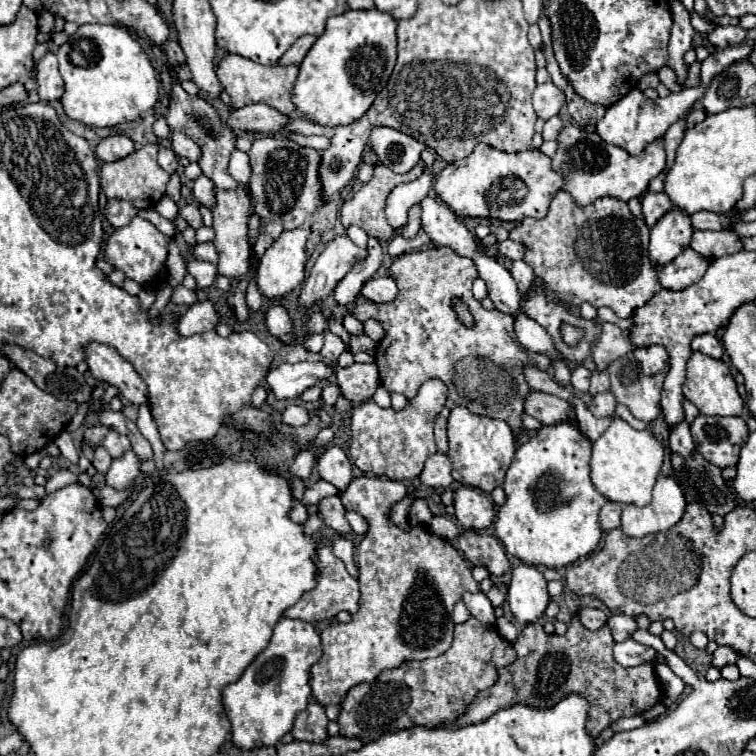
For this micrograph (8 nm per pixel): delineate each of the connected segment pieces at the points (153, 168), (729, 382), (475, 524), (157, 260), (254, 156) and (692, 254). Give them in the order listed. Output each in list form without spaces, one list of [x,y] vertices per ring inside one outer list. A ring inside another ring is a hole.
[[[144,145],[142,149],[130,153],[124,159],[104,163],[100,167],[100,187],[108,199],[128,199],[136,209],[150,209],[154,207],[166,191],[166,181],[168,173],[156,163],[158,155],[158,145]]]
[[[694,351],[686,365],[686,383],[684,383],[684,397],[692,401],[702,413],[706,415],[720,415],[720,417],[732,417],[742,415],[744,401],[740,393],[736,391],[734,377],[730,375],[728,365],[722,359],[708,357],[700,351]]]
[[[470,487],[456,489],[456,521],[472,531],[484,531],[494,521],[494,505],[486,493]]]
[[[134,217],[126,227],[114,229],[108,235],[106,245],[104,245],[104,259],[110,265],[114,265],[114,269],[120,269],[126,275],[126,279],[136,281],[142,287],[156,285],[162,281],[160,273],[164,271],[166,255],[168,255],[166,235],[162,235],[150,221],[146,221],[142,217]]]
[[[264,137],[252,143],[250,157],[250,193],[256,203],[256,215],[260,217],[258,239],[252,247],[252,261],[260,261],[264,251],[278,241],[284,231],[298,229],[322,203],[318,185],[318,151],[300,147],[280,137]]]
[[[686,247],[674,261],[662,265],[658,269],[658,279],[664,289],[670,291],[682,291],[690,285],[694,285],[702,275],[706,273],[708,261],[698,255],[694,249]]]

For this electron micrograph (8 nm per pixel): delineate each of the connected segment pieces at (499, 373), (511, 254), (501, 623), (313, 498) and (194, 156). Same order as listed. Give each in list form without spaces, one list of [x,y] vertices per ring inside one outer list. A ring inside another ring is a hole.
[[[442,247],[442,249],[428,249],[428,251],[414,251],[414,253],[404,253],[400,257],[392,259],[390,265],[390,277],[396,281],[398,285],[398,297],[392,303],[372,303],[368,299],[356,303],[354,307],[354,315],[360,321],[366,319],[376,319],[382,323],[384,327],[384,339],[376,345],[376,365],[380,371],[380,381],[382,385],[390,391],[390,393],[402,393],[406,399],[412,399],[418,391],[418,387],[432,377],[438,377],[446,383],[448,387],[448,401],[444,405],[444,411],[438,415],[436,425],[434,425],[434,435],[436,435],[436,445],[438,445],[438,453],[446,453],[448,449],[448,441],[446,441],[446,419],[448,413],[454,405],[466,405],[468,409],[474,409],[474,413],[478,415],[488,415],[488,417],[496,417],[506,421],[514,433],[522,431],[522,421],[520,421],[520,413],[524,411],[524,397],[528,393],[528,385],[522,377],[522,367],[524,365],[536,365],[542,371],[548,371],[548,367],[552,365],[552,359],[548,355],[542,353],[534,353],[528,351],[518,339],[514,331],[514,321],[516,317],[510,313],[502,313],[502,311],[486,311],[482,309],[482,305],[474,299],[472,295],[472,283],[478,277],[475,265],[470,265],[470,261],[466,261],[466,257],[458,257],[456,253],[450,253],[450,249]],[[452,297],[460,297],[464,303],[468,303],[476,325],[472,329],[464,327],[458,319],[456,313],[450,307],[450,299]]]
[[[512,239],[502,241],[502,243],[498,245],[498,251],[500,251],[504,257],[512,259],[512,261],[524,259],[524,255],[526,255],[526,247],[524,247],[522,243],[518,243],[518,241],[512,241]]]
[[[500,617],[498,621],[496,621],[496,629],[498,629],[498,633],[502,633],[502,637],[506,637],[506,641],[514,641],[514,637],[518,635],[518,631],[516,631],[516,627],[506,619],[506,617]]]
[[[320,479],[318,483],[314,483],[312,487],[306,489],[306,493],[304,493],[304,497],[302,497],[302,503],[306,503],[306,505],[316,505],[318,501],[322,501],[322,499],[326,499],[326,497],[332,497],[332,495],[338,495],[338,493],[340,493],[340,491],[338,491],[334,485],[330,485],[328,481]]]
[[[172,131],[170,145],[172,145],[172,151],[178,157],[186,157],[188,161],[198,161],[198,157],[200,157],[198,145],[190,137],[186,137],[184,133],[180,133],[180,131]]]

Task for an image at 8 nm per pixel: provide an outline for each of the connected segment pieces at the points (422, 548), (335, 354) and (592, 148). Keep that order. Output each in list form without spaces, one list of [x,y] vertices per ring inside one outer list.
[[[358,477],[350,487],[340,493],[346,511],[354,511],[368,521],[366,537],[358,545],[358,569],[360,569],[360,609],[352,615],[350,623],[332,623],[324,627],[322,659],[312,667],[312,693],[320,705],[340,703],[350,687],[374,681],[384,669],[402,665],[404,661],[422,661],[442,655],[452,645],[452,609],[464,593],[480,593],[480,583],[472,577],[468,561],[452,547],[450,541],[436,537],[428,531],[428,525],[408,523],[410,529],[402,529],[390,521],[390,509],[402,499],[402,483],[386,477]]]
[[[326,329],[326,331],[324,331],[324,347],[322,347],[320,355],[322,355],[326,361],[330,361],[332,365],[336,365],[340,353],[344,353],[344,351],[346,351],[346,343],[344,343],[338,335],[334,335],[334,333],[330,333],[330,331]]]
[[[566,125],[566,127],[562,129],[558,141],[560,141],[560,147],[558,147],[556,155],[552,157],[552,169],[558,171],[558,173],[566,179],[564,189],[570,191],[570,195],[574,197],[574,201],[576,201],[578,205],[590,205],[590,203],[594,203],[594,201],[600,199],[600,197],[616,197],[616,199],[622,199],[622,201],[628,201],[628,199],[632,199],[632,197],[640,197],[640,195],[648,189],[648,183],[650,183],[650,181],[664,169],[664,165],[666,165],[664,139],[662,139],[662,137],[656,139],[656,141],[652,141],[650,145],[646,145],[646,149],[644,149],[640,155],[636,155],[636,157],[628,155],[624,149],[620,149],[620,147],[616,147],[616,145],[610,145],[610,143],[602,141],[602,139],[598,137],[598,133],[586,131],[586,129],[578,127],[578,125]]]

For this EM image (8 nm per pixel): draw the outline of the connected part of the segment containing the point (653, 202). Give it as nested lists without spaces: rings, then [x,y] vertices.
[[[646,191],[642,195],[640,203],[642,203],[642,211],[644,211],[644,219],[646,219],[648,227],[652,227],[666,211],[670,211],[674,207],[666,193],[652,193],[652,191]]]

